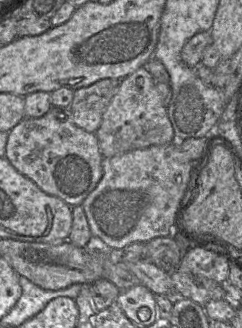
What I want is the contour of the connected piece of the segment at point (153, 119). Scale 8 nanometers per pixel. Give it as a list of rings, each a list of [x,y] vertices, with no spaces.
[[[145,66],[121,79],[117,92],[102,115],[95,135],[104,158],[153,145],[168,145],[176,141],[167,108],[162,104],[156,88],[156,81]]]

